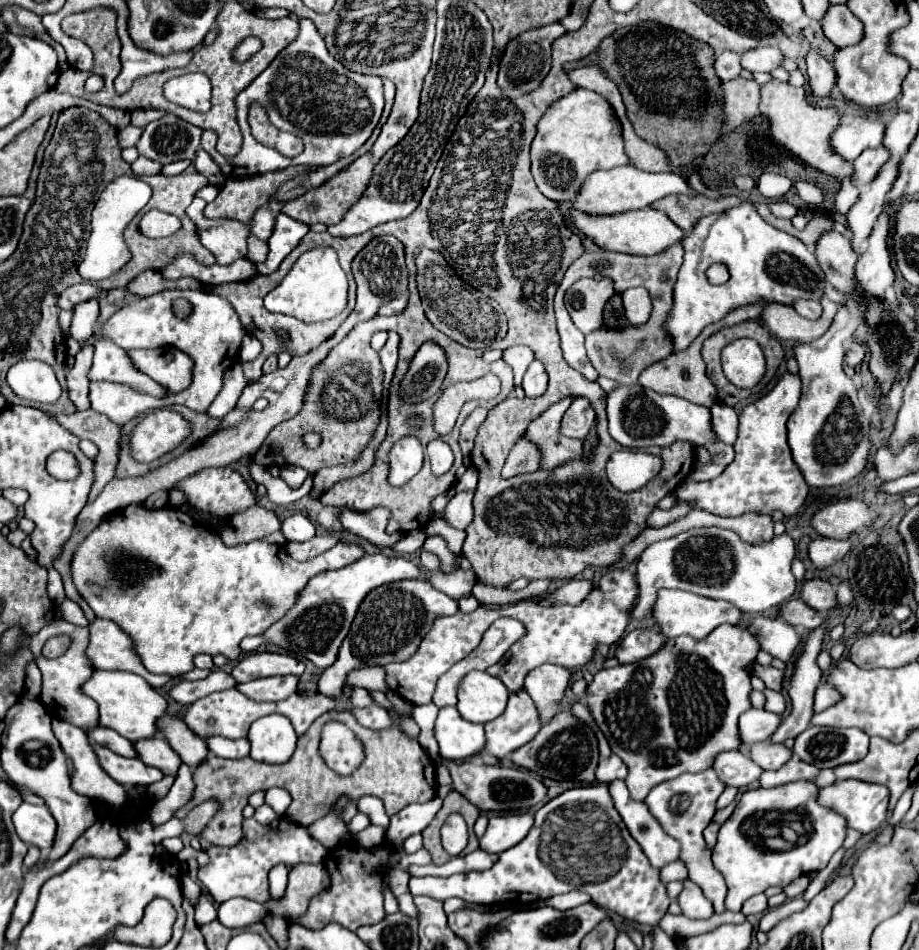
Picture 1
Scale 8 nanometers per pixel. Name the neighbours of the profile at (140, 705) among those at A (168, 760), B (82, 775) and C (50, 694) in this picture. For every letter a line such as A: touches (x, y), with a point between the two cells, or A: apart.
A: touches (145, 738)
B: apart
C: touches (91, 697)

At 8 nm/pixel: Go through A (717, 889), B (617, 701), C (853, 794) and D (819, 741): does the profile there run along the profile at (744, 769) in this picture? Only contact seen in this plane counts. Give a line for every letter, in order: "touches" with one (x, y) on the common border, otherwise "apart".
A: touches (717, 776)
B: touches (722, 752)
C: apart
D: apart

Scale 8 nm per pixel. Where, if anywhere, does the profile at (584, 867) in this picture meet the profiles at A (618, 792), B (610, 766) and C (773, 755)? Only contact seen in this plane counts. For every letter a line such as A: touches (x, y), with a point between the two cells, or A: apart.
A: touches (629, 830)
B: touches (601, 782)
C: apart

